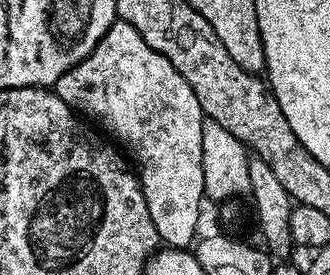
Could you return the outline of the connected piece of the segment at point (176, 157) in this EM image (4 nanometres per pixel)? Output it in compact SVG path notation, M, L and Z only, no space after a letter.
M118 18L113 21L107 34L99 38L95 50L91 50L83 62L67 70L67 74L57 80L55 91L69 108L82 117L90 121L102 120L106 128L104 131L114 141L122 140L133 151L132 163L139 173L141 189L147 198L147 210L151 210L151 222L155 222L158 241L170 248L188 249L198 235L201 200L206 199L203 186L203 122L206 117L199 106L199 98L195 98L195 90L187 86L183 74L179 74L179 70L175 70L175 66L171 66L163 54L151 50L135 26Z

